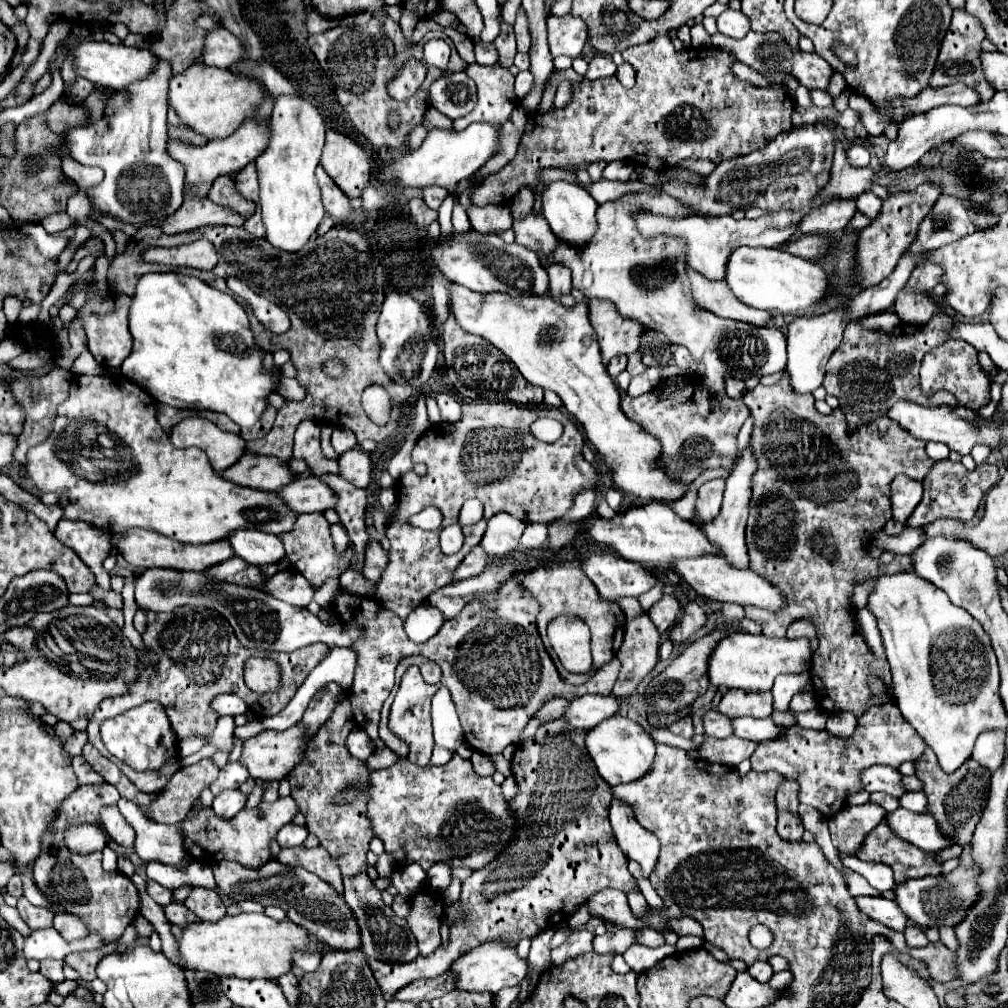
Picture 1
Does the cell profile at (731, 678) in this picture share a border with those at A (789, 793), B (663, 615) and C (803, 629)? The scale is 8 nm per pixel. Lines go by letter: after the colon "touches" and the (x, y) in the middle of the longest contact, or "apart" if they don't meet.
A: apart
B: apart
C: touches (800, 637)

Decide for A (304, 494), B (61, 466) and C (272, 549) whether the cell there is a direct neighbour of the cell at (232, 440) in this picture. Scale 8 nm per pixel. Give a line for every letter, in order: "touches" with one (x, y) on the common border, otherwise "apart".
A: apart
B: touches (195, 447)
C: apart

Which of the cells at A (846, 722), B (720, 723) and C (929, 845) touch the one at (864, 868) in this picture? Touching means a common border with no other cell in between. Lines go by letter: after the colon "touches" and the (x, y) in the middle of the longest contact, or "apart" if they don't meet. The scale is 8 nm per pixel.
A: apart
B: apart
C: apart

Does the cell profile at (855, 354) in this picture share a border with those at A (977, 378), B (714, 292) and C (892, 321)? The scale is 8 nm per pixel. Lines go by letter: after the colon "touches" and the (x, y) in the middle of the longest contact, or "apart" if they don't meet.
A: touches (939, 390)
B: apart
C: touches (879, 330)

